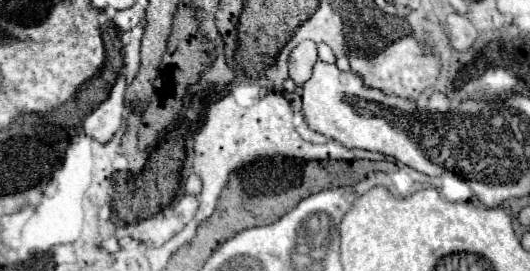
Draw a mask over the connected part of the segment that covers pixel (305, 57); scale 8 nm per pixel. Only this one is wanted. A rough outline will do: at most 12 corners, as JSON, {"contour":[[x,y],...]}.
{"contour":[[302,41],[288,57],[294,83],[306,83],[318,61],[316,45]]}

